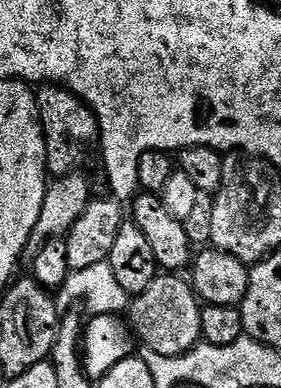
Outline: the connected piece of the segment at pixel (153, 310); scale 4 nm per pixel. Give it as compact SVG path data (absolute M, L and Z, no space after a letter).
M160 274L144 294L132 301L131 325L146 348L165 357L176 357L197 347L202 337L202 304L193 285L178 274Z

